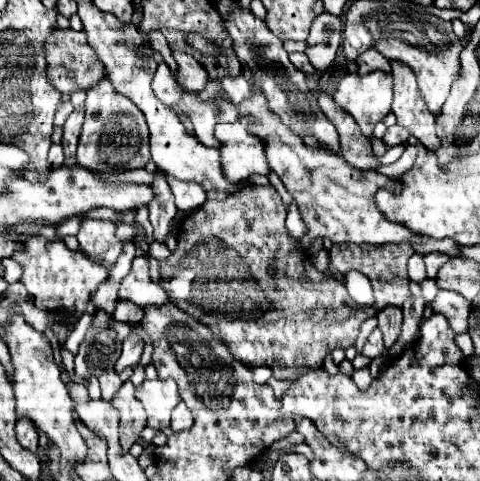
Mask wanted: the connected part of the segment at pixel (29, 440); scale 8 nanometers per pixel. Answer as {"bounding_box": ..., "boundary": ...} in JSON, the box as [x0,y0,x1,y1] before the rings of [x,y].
{"bounding_box":[17,419,39,451],"boundary":[[[19,419],[17,421],[17,441],[23,447],[27,447],[29,451],[37,451],[37,439],[39,439],[39,433],[37,433],[33,421]]]}

